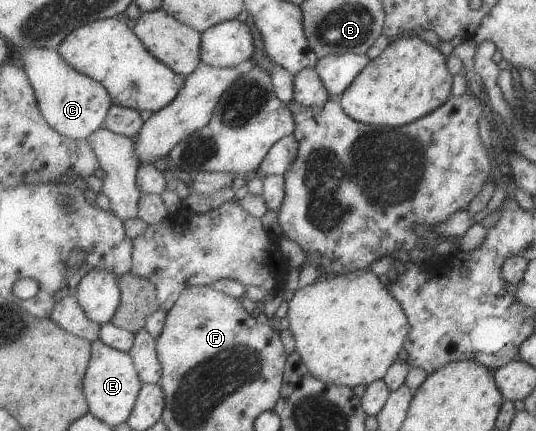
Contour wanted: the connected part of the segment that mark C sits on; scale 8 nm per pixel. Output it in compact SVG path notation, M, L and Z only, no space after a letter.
M41 47L17 52L31 84L35 87L43 116L55 130L78 142L89 138L97 129L105 126L114 100L102 82L77 70L58 50Z

